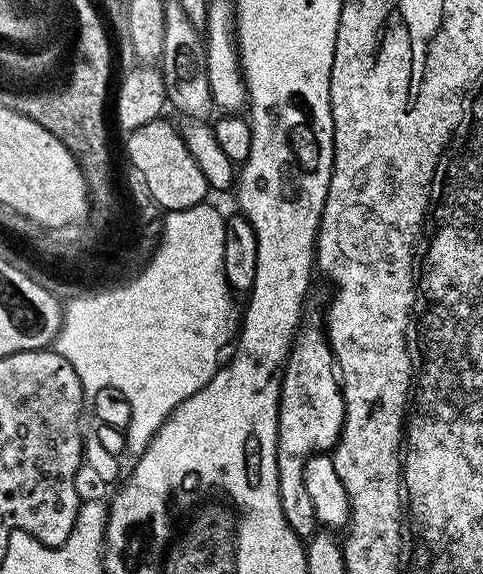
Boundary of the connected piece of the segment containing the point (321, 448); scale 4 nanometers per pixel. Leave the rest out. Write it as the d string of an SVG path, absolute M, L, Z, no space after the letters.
M305 323L296 334L292 343L292 353L288 356L288 364L284 368L284 377L280 383L280 413L278 414L278 430L276 431L276 465L278 466L278 498L282 502L282 514L286 514L286 522L301 538L316 535L316 507L310 502L310 494L306 494L304 466L313 456L331 453L338 441L344 425L344 394L338 369L334 363L332 348L323 327Z

